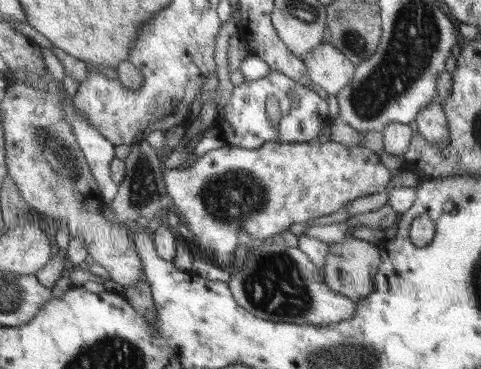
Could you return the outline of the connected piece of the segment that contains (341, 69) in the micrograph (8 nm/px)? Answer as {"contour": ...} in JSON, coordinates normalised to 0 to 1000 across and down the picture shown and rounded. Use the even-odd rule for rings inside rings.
{"contour":[[[676,108],[634,149],[630,168],[647,222],[696,260],[713,236],[728,233],[742,187],[696,119]]]}

